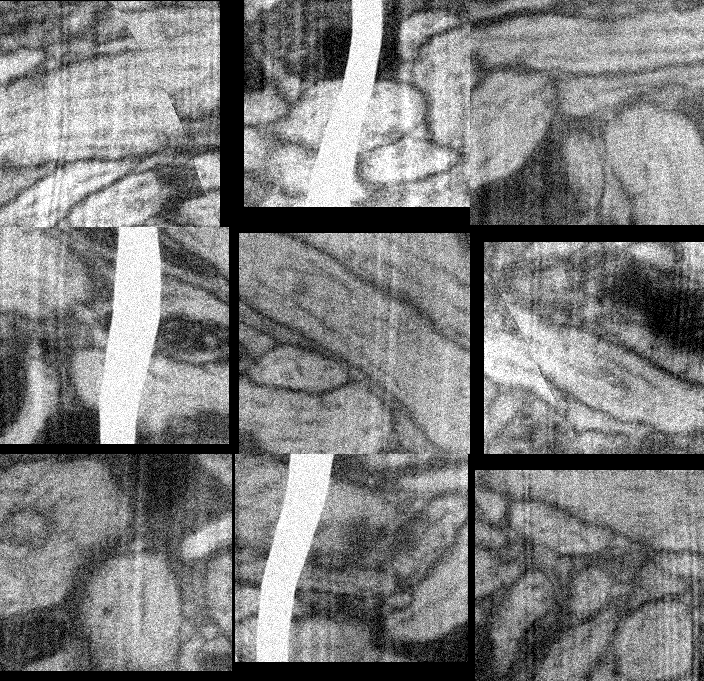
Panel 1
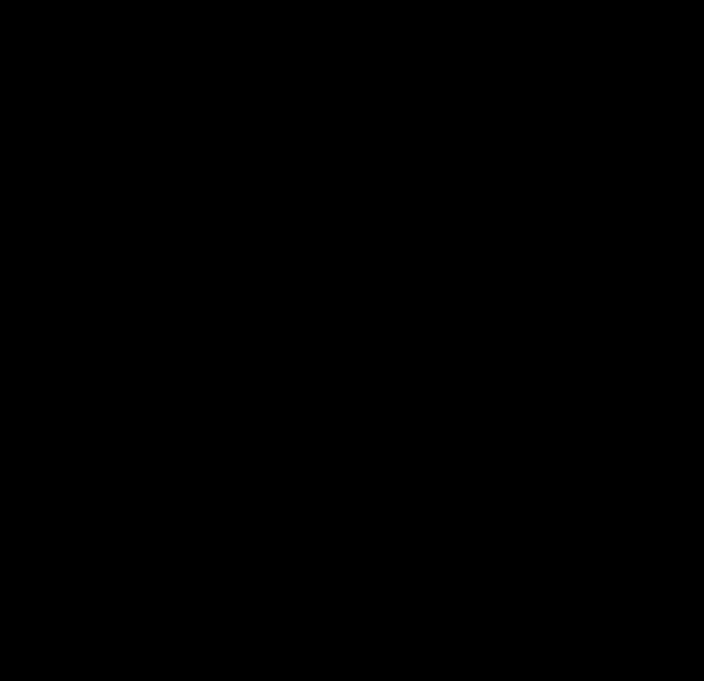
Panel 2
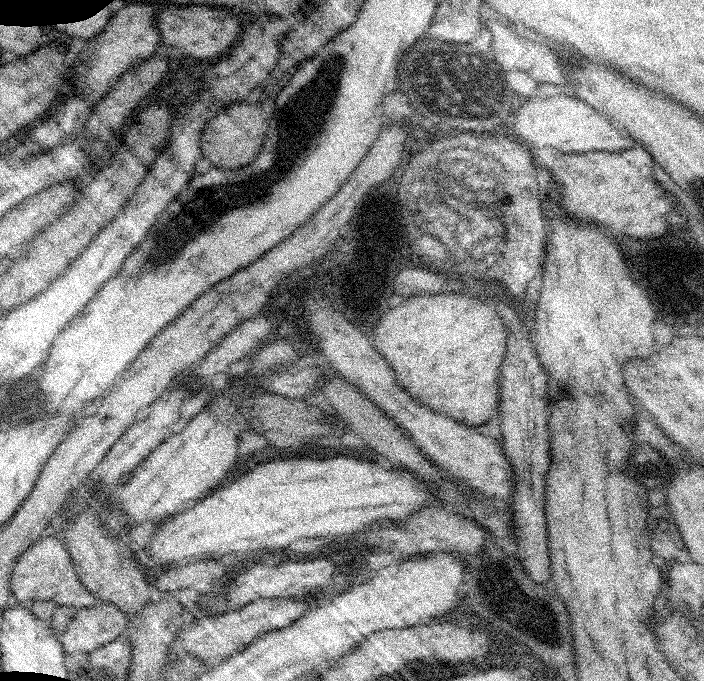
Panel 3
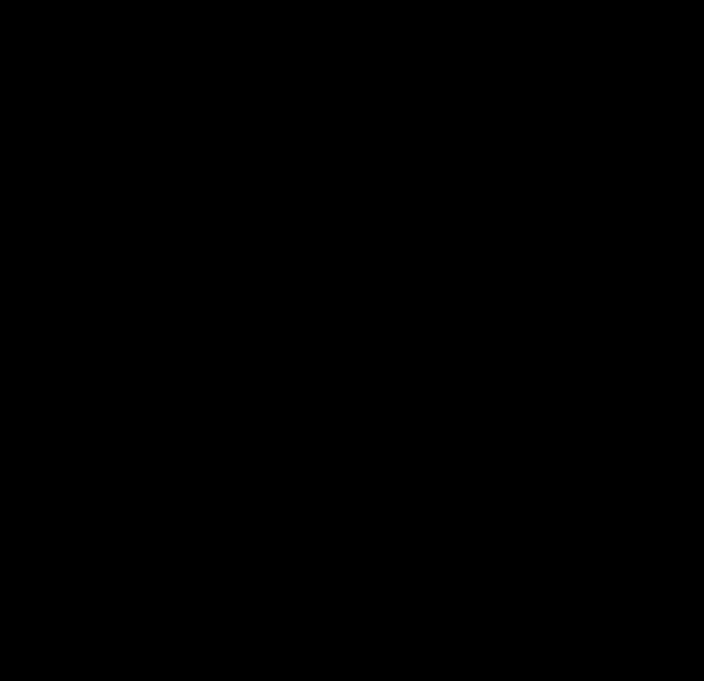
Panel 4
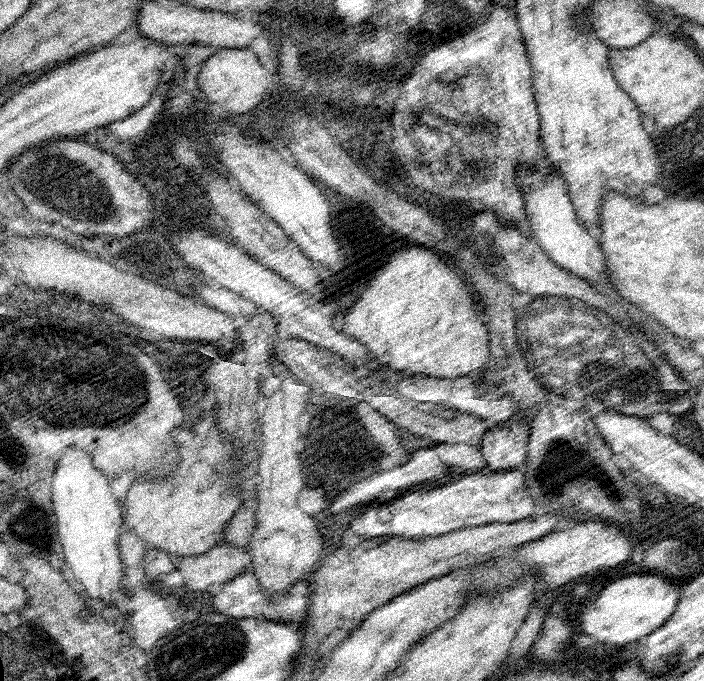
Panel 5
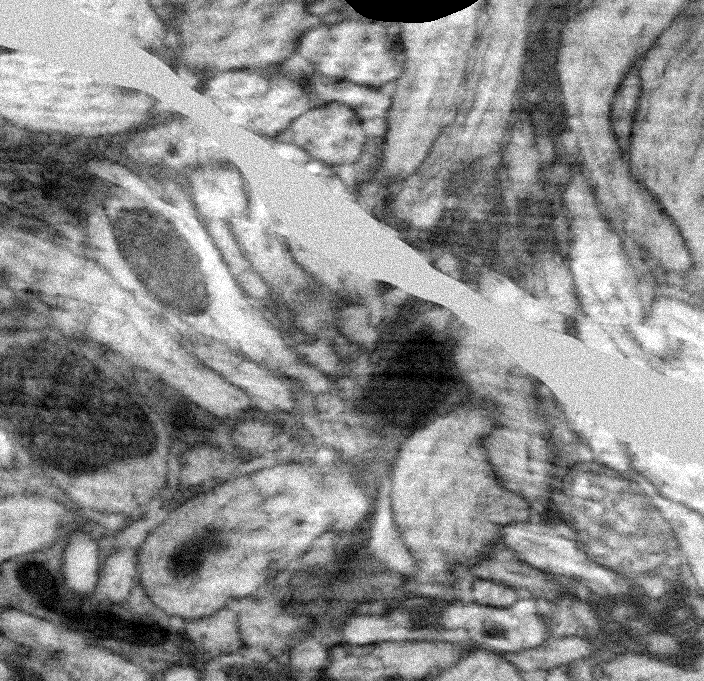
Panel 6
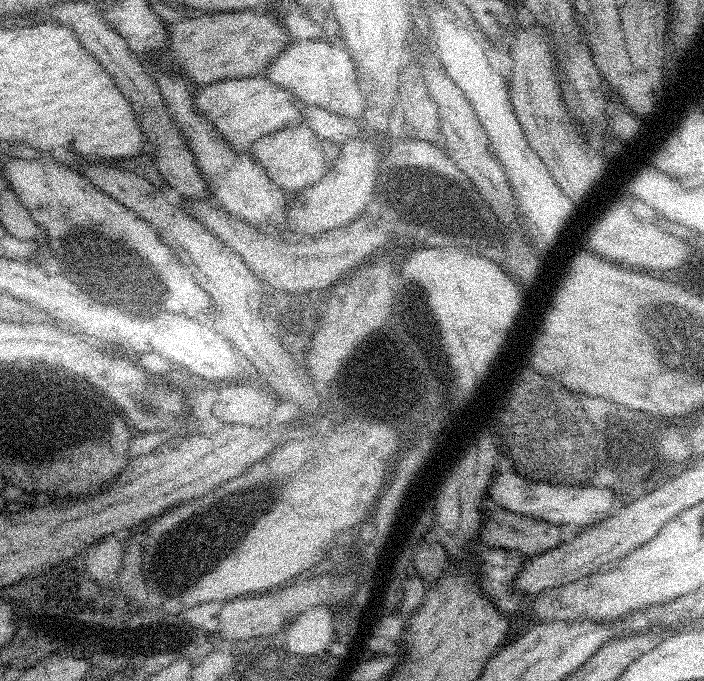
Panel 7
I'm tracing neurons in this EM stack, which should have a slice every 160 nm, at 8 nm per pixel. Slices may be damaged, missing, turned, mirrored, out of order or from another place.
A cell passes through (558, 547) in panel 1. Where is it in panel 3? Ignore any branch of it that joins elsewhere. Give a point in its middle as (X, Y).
(205, 33)

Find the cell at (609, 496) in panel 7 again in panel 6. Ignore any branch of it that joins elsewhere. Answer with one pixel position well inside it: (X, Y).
(542, 547)

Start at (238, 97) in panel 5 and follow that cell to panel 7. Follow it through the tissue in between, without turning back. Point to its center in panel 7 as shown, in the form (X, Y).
(295, 158)

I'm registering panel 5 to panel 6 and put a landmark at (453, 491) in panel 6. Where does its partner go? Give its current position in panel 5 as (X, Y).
(399, 366)

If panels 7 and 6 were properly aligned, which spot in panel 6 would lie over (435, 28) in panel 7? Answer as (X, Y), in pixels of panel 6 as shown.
(510, 6)

